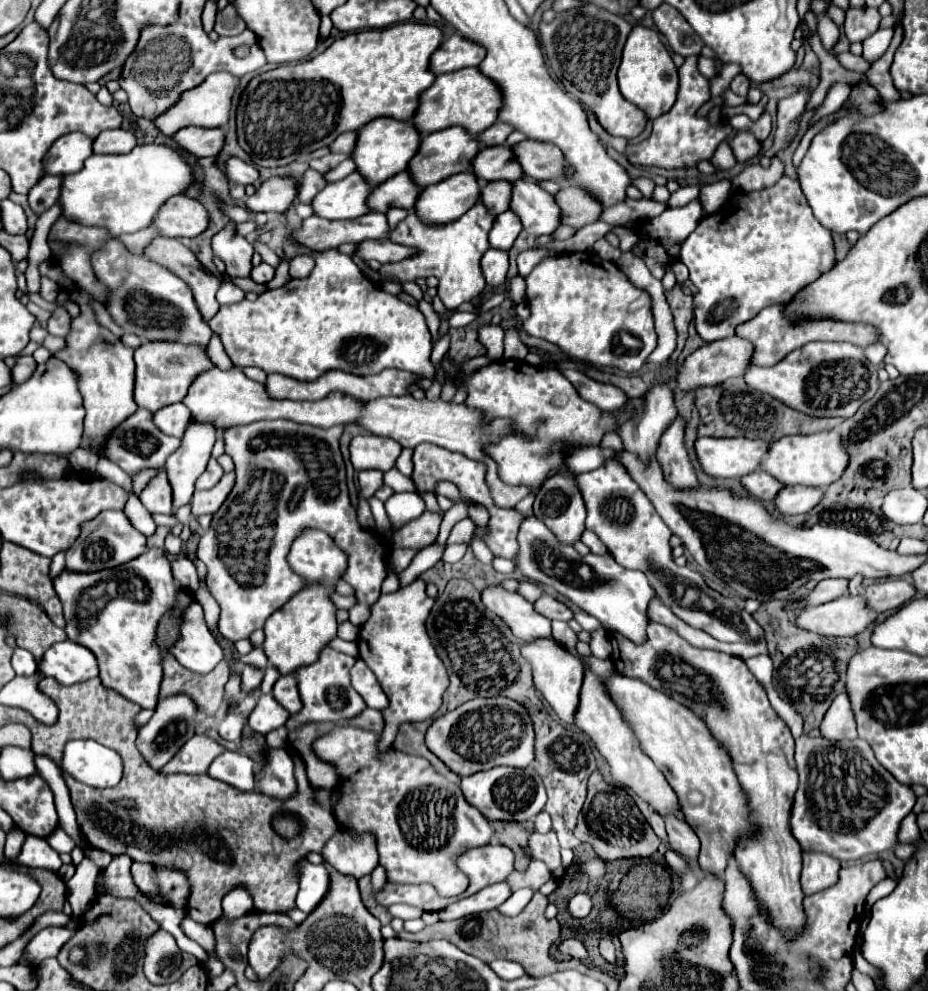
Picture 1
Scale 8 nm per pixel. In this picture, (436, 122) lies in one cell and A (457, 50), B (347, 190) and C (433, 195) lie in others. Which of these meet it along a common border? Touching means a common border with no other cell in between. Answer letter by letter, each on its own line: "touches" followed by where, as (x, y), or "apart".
A: touches (457, 70)
B: apart
C: apart

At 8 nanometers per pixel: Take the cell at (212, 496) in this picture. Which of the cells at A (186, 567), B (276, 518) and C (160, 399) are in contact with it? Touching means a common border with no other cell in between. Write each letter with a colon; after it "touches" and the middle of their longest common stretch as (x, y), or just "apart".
A: apart
B: touches (229, 493)
C: apart

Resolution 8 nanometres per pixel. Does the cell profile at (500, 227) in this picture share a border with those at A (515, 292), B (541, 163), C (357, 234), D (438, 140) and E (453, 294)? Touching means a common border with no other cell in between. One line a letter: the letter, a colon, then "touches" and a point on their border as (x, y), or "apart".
A: apart
B: apart
C: apart
D: apart
E: touches (489, 232)

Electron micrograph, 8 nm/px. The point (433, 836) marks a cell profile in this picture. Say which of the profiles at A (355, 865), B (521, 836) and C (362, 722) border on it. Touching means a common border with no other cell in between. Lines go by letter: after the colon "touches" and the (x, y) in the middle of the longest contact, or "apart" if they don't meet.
A: touches (363, 831)
B: touches (493, 830)
C: touches (363, 729)

